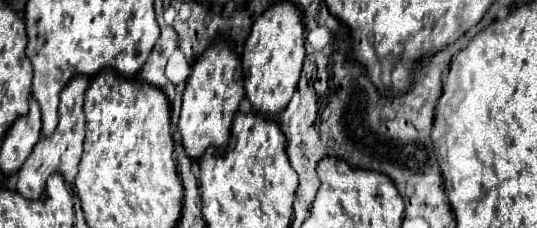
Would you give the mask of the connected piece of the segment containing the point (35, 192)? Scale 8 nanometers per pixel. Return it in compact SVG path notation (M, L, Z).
M74 76L66 88L60 94L60 124L54 130L52 136L42 136L40 142L34 146L32 154L28 156L28 162L24 162L24 166L18 172L18 184L16 190L20 196L24 198L40 198L40 194L44 192L46 180L50 174L62 174L66 184L74 184L74 178L78 174L78 164L82 158L82 140L84 140L84 126L86 126L86 118L84 118L84 92L88 88L88 78L86 76Z

